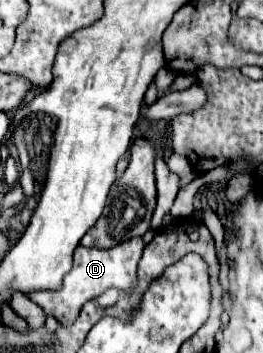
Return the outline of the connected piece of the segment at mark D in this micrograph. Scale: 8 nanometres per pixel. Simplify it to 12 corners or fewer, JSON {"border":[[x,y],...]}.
{"border":[[145,243],[79,245],[63,289],[29,297],[67,327],[111,287],[137,287]]}

